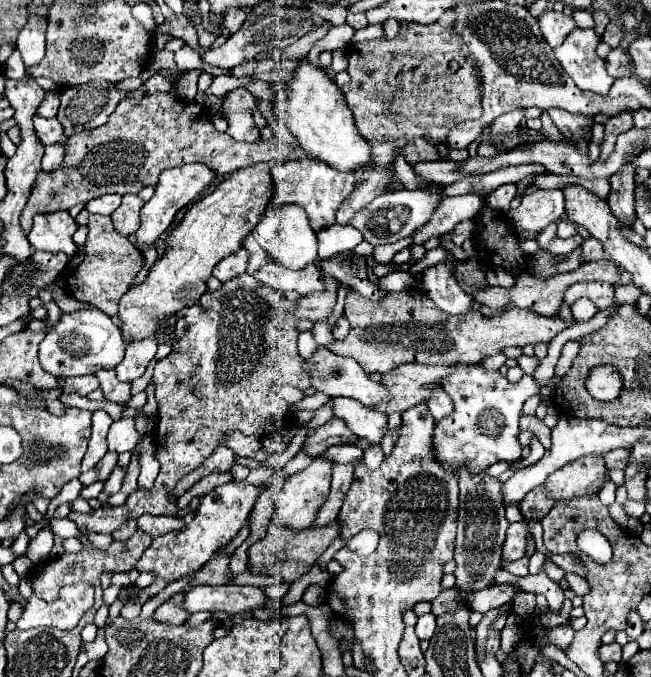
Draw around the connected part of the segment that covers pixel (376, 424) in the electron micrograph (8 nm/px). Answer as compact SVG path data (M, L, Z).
M335 398L333 412L337 418L345 420L345 424L361 438L367 438L371 444L381 444L387 432L387 414L375 412L373 408L365 408L357 400Z

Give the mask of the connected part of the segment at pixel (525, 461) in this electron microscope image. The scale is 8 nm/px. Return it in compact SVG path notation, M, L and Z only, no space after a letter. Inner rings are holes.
M533 436L533 440L531 440L531 456L527 456L527 458L521 458L519 462L515 462L515 464L511 464L509 468L511 470L521 470L521 468L527 468L527 466L531 466L531 464L535 464L535 462L539 462L541 458L543 458L543 454L545 454L545 448L541 446L541 442Z

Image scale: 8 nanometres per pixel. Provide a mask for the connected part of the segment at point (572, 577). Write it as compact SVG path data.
M567 574L567 576L565 576L565 580L569 582L571 590L573 590L577 596L585 596L587 592L591 592L589 582L587 582L587 580L583 580L583 578L581 578L581 576L577 576L577 574Z

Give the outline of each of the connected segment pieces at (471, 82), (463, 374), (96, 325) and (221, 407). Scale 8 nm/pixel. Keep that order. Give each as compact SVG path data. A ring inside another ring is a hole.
M447 10L433 24L399 22L401 30L393 40L381 38L351 44L347 54L347 74L351 76L351 82L341 90L353 112L357 132L369 140L375 152L373 164L376 166L356 177L361 188L355 188L343 200L335 216L337 224L349 224L353 212L373 200L370 183L380 190L383 188L383 193L386 191L389 177L385 170L393 168L399 150L409 164L419 160L439 160L439 150L431 148L437 148L437 144L449 146L449 128L481 116L481 80L477 68L473 68L473 60L469 60L469 48L457 40L451 24L453 12ZM409 42L419 42L419 50L411 48Z
M457 364L453 370L455 372L451 372L449 376L445 376L445 380L441 380L441 388L453 400L453 412L445 420L435 422L433 450L435 450L437 462L441 462L451 472L457 472L459 468L467 468L471 472L471 476L475 476L477 472L487 470L495 462L515 462L515 460L519 460L521 450L523 450L519 440L517 440L521 408L531 396L539 394L539 388L537 388L533 376L523 376L517 384L511 384L505 376L501 376L499 372L485 370L481 364Z
M95 308L63 314L61 320L47 332L45 340L39 344L39 360L43 370L57 378L87 376L97 370L111 370L121 364L123 356L125 340L119 326L115 326L107 314Z
M241 274L233 280L223 282L221 288L217 288L215 292L205 292L197 304L177 312L173 352L165 360L157 362L153 374L155 398L159 404L159 424L155 432L167 432L167 444L159 442L159 448L155 452L157 460L161 462L161 472L155 480L155 486L151 490L137 490L135 494L131 494L127 506L99 508L93 514L73 514L71 518L77 522L79 528L111 534L127 518L139 518L141 514L177 516L177 506L167 494L175 488L177 480L181 480L183 474L201 466L201 462L217 446L221 446L221 438L225 432L241 430L247 436L255 434L261 438L265 434L271 436L281 428L281 424L285 424L283 418L289 414L289 406L271 390L273 382L283 380L291 386L297 386L299 390L309 388L309 376L301 370L303 360L297 352L299 332L295 328L297 318L291 314L293 306L295 302L289 302L277 290L261 284L249 274Z

